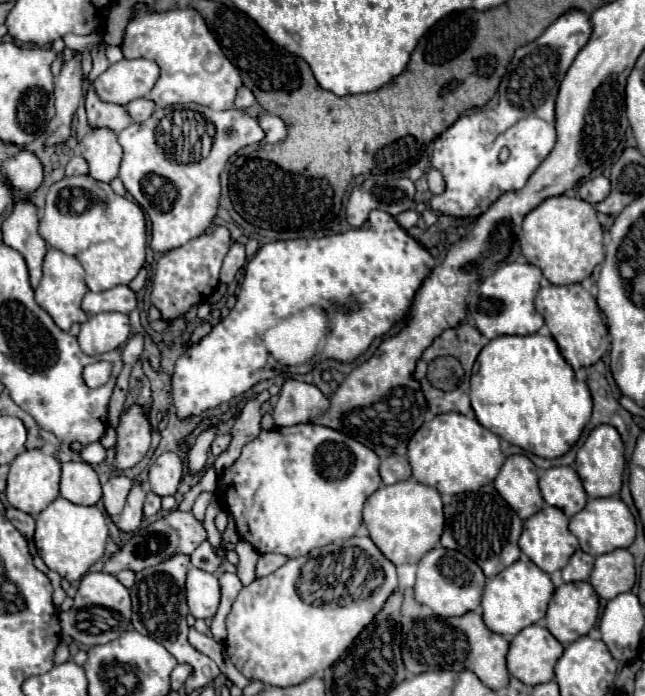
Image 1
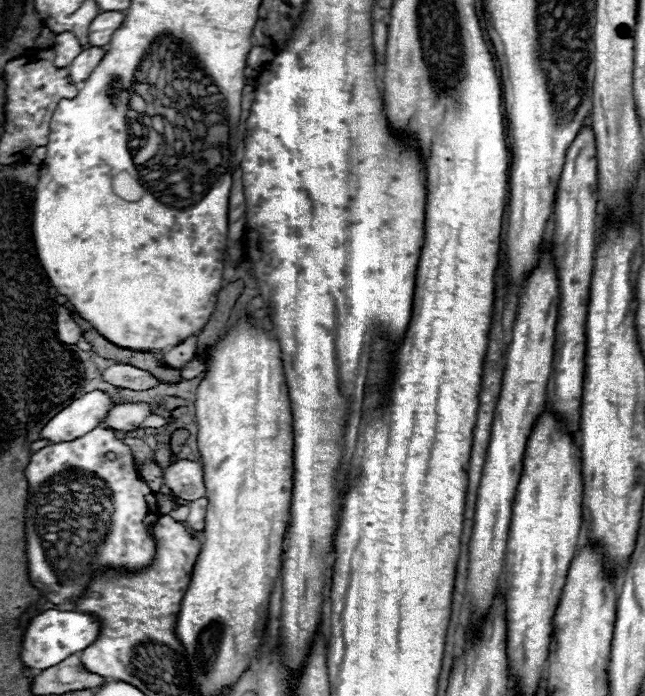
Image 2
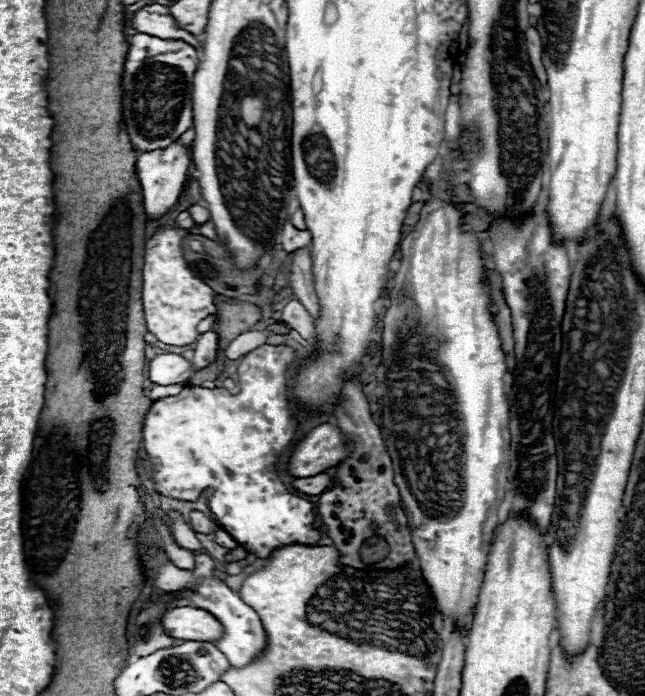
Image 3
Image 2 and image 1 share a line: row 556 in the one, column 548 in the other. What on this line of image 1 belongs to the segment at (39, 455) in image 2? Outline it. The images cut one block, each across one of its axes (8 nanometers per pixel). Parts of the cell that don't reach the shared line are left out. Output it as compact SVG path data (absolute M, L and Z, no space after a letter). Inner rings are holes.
M574 10L574 12L560 16L552 26L546 28L546 32L538 40L516 50L516 54L508 66L508 72L502 78L500 90L498 90L498 94L500 94L498 106L492 112L480 112L480 134L478 134L478 130L476 130L476 134L472 134L472 114L464 114L446 132L442 132L434 140L432 166L436 170L440 170L446 180L446 192L430 198L430 208L434 212L454 216L454 218L478 218L482 212L488 210L488 206L498 196L502 196L508 190L518 190L526 184L526 180L536 170L536 166L540 166L540 162L554 148L554 142L556 142L554 100L558 94L558 86L560 86L566 70L574 62L576 54L588 42L590 32L592 32L592 26L590 26L590 20L586 14ZM502 148L508 150L506 162L498 160Z

